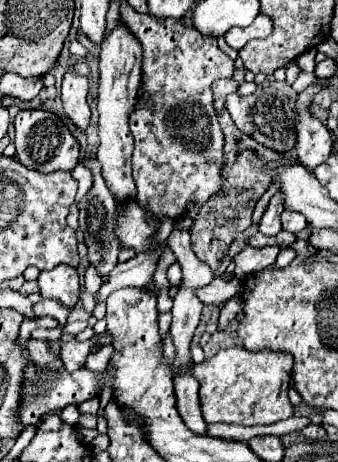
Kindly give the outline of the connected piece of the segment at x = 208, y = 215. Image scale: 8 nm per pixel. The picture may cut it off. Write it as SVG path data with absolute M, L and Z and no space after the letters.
M222 78L222 80L216 80L212 84L214 108L216 108L216 112L220 116L220 126L222 126L222 132L224 132L224 138L226 138L226 144L224 144L224 154L226 154L224 192L214 196L210 202L206 202L200 208L198 218L194 220L194 224L190 228L190 232L192 232L192 250L196 252L196 256L204 264L210 266L212 272L216 272L220 268L220 264L222 264L224 256L228 254L228 248L234 242L234 238L238 234L242 234L252 224L250 216L254 212L254 202L266 192L266 188L272 182L272 176L264 172L266 162L284 158L282 154L260 146L256 140L252 140L252 136L246 136L244 132L240 132L236 128L236 124L232 122L232 118L230 118L230 114L228 114L228 110L224 106L224 98L228 94L236 92L236 88L238 88L238 82L232 80L232 78Z

